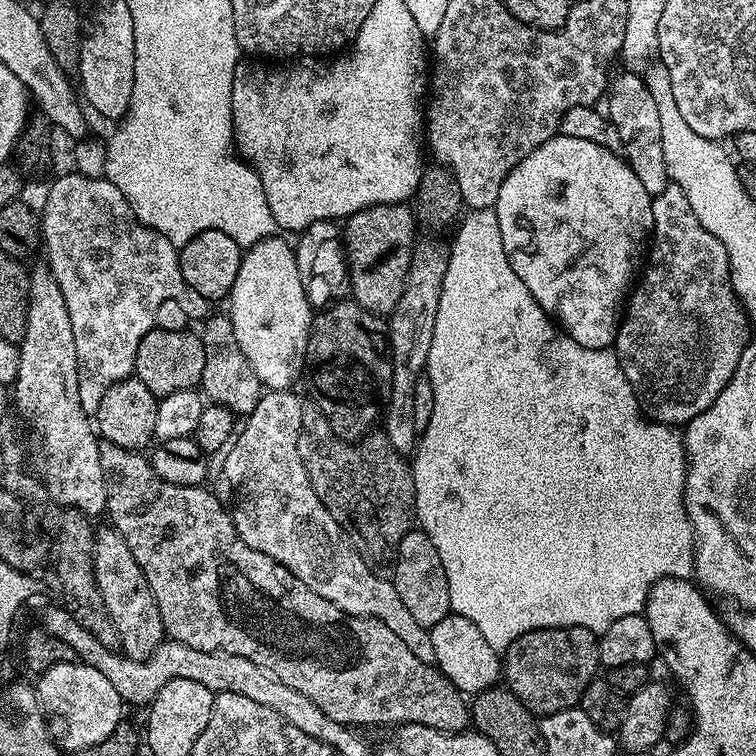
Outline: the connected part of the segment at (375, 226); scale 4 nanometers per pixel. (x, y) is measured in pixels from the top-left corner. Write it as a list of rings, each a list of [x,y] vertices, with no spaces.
[[[407,203],[372,204],[343,221],[342,239],[348,258],[351,299],[361,304],[367,312],[373,312],[375,316],[381,318],[388,318],[391,317],[394,306],[398,306],[398,298],[402,298],[402,290],[406,286],[406,274],[410,270],[412,249],[418,240],[416,228],[418,229],[418,221],[413,209]]]

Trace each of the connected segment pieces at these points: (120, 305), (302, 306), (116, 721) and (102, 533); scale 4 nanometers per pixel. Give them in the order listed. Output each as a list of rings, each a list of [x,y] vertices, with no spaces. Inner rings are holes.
[[[74,170],[69,172],[70,174],[64,174],[53,182],[46,196],[44,208],[40,210],[41,233],[44,248],[48,250],[46,262],[58,282],[59,289],[62,290],[62,296],[66,301],[66,308],[70,315],[71,329],[74,333],[74,344],[78,357],[78,396],[81,399],[82,408],[90,416],[94,416],[98,406],[101,405],[103,395],[106,394],[110,386],[118,381],[129,379],[133,375],[139,343],[149,333],[149,330],[155,327],[159,306],[162,306],[164,301],[171,300],[168,297],[168,256],[164,256],[164,252],[168,252],[168,248],[174,244],[165,235],[159,234],[153,228],[146,227],[134,214],[133,208],[126,200],[125,195],[113,183],[109,182],[107,177],[94,178],[87,177]]]
[[[273,234],[260,240],[247,249],[240,257],[238,278],[234,278],[234,286],[230,293],[232,305],[226,309],[226,315],[234,328],[234,337],[242,348],[246,361],[258,376],[265,389],[283,392],[293,387],[296,379],[301,379],[308,359],[308,340],[314,325],[314,309],[309,304],[302,290],[302,282],[298,278],[298,262],[296,249],[291,243],[279,240]]]
[[[81,662],[59,664],[39,673],[37,680],[40,681],[34,684],[36,697],[44,710],[48,733],[57,748],[65,753],[75,754],[83,748],[98,746],[98,742],[106,742],[106,738],[110,738],[121,724],[125,700],[114,690],[113,683],[94,667]]]
[[[111,526],[95,529],[94,574],[96,585],[102,594],[102,602],[108,611],[108,617],[114,622],[116,633],[120,635],[120,648],[130,659],[146,660],[153,657],[155,650],[166,639],[162,626],[162,614],[158,614],[158,602],[146,582],[146,574],[134,562],[130,546],[122,534]]]

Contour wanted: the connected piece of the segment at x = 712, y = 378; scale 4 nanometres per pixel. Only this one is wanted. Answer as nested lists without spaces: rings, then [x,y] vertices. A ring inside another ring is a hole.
[[[669,182],[666,188],[662,190],[662,194],[652,198],[652,209],[654,210],[654,226],[650,237],[650,247],[646,253],[646,263],[643,265],[642,275],[635,281],[626,301],[626,307],[623,309],[620,329],[616,331],[614,351],[616,357],[620,359],[622,370],[626,374],[626,382],[630,382],[636,400],[640,403],[641,412],[649,420],[658,424],[684,426],[698,414],[705,412],[714,402],[714,398],[718,398],[718,394],[722,394],[722,390],[730,382],[730,378],[740,364],[744,348],[748,345],[750,339],[750,333],[748,333],[750,321],[744,309],[740,307],[736,293],[732,291],[728,275],[726,246],[722,246],[722,242],[718,242],[718,238],[714,238],[714,234],[710,234],[710,230],[706,230],[702,226],[702,222],[698,222],[694,210],[690,210],[690,200],[686,198],[684,191],[678,185]]]

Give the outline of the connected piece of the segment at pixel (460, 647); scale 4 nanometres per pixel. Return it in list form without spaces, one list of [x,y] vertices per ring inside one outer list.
[[[451,612],[429,629],[429,632],[436,667],[463,695],[473,696],[497,685],[502,676],[501,657],[470,618]]]

